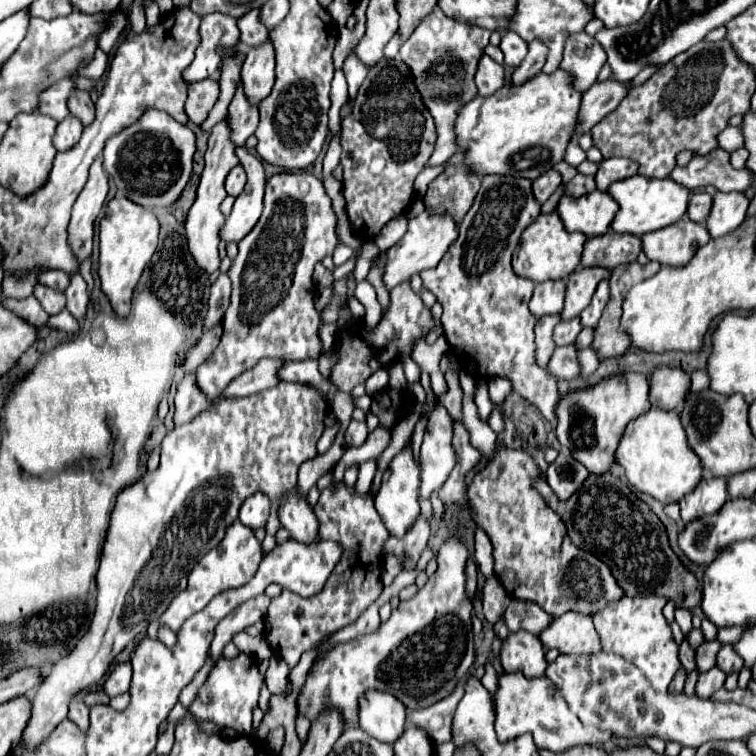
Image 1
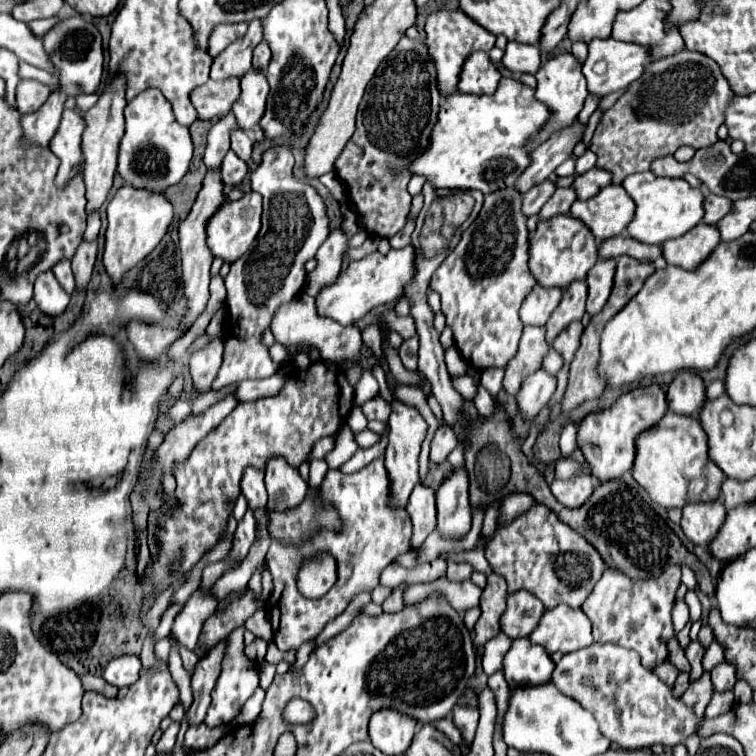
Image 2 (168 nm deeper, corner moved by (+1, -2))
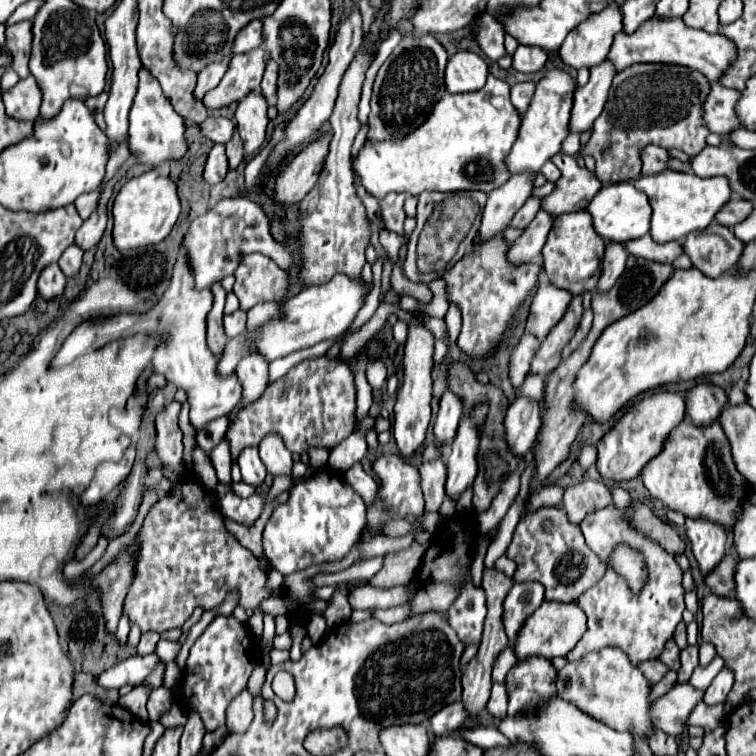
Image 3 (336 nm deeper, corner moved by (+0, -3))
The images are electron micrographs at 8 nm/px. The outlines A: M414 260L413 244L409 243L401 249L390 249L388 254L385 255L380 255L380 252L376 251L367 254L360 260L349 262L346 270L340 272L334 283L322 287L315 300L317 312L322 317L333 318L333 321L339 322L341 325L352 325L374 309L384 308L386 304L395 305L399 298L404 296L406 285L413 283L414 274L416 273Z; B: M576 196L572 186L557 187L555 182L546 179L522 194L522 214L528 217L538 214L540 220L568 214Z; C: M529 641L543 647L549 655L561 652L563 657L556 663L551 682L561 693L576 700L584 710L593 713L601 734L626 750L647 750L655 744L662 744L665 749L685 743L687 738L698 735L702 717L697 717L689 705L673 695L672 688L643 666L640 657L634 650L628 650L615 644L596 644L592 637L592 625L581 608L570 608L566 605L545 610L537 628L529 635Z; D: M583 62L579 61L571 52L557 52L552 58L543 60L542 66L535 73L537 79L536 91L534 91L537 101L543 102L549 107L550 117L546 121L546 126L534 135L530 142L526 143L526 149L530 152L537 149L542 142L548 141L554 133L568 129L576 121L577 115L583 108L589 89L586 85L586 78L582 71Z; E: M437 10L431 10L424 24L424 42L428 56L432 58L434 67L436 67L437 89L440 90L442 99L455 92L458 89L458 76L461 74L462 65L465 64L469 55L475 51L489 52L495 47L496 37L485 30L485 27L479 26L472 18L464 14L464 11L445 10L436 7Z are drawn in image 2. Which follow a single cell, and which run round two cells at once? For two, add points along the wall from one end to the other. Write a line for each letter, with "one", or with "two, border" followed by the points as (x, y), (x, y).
A: one
B: two, border (558, 187), (548, 200), (538, 213)
C: two, border (593, 643), (578, 649), (563, 654)
D: one
E: one

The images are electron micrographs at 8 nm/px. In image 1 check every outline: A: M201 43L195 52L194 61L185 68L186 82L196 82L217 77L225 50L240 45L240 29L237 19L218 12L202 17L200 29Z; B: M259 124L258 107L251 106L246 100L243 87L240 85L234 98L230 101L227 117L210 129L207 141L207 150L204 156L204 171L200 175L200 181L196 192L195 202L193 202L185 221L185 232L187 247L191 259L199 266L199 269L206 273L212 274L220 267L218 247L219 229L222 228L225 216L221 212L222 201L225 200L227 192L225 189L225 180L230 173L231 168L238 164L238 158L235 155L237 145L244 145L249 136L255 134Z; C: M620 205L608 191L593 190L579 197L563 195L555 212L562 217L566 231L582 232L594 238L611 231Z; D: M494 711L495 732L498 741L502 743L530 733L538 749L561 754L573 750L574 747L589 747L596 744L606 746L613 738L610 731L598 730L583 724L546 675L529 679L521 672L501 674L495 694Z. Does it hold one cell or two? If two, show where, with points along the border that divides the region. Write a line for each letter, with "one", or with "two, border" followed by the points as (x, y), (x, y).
A: one
B: two, border (224, 119), (226, 127), (230, 132), (229, 139), (236, 145)
C: one
D: one

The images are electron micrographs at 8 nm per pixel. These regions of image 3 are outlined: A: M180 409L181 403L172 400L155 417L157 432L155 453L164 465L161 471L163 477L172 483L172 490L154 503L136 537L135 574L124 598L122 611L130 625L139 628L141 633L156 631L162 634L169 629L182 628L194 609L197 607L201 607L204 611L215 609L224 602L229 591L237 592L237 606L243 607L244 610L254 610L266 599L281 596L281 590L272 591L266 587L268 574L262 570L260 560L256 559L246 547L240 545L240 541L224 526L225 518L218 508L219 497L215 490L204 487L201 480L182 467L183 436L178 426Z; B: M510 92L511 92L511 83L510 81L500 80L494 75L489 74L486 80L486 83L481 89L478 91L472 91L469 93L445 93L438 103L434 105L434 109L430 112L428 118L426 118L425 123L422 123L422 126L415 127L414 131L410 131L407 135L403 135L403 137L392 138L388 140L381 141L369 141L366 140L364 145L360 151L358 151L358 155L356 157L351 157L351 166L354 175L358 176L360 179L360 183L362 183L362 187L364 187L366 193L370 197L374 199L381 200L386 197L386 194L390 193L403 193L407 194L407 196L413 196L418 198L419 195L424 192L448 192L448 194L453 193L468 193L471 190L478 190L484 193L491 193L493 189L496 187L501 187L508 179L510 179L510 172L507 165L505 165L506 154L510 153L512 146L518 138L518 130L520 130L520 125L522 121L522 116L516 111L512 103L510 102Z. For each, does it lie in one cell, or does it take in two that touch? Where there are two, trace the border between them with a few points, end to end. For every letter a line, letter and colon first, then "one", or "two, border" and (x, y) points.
A: one
B: one

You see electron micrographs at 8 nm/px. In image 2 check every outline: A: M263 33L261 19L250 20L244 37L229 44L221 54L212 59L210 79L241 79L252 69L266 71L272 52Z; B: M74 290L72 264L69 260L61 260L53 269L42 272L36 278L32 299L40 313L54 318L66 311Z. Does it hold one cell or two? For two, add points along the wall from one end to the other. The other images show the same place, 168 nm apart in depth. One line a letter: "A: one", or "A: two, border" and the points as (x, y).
A: two, border (263, 38), (252, 49), (252, 68)
B: two, border (52, 269), (54, 278), (69, 295)

